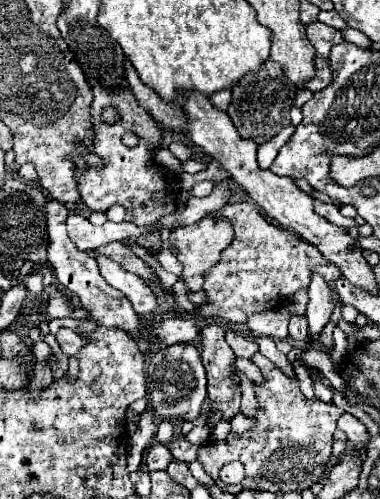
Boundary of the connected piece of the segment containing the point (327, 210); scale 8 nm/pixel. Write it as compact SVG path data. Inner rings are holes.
M312 197L312 199L314 199L314 211L316 211L320 217L328 219L330 223L334 223L334 225L338 225L338 227L344 227L344 229L356 225L354 219L346 219L346 217L342 217L340 211L338 211L338 207L336 207L334 203L330 203L330 201L324 203L324 201L316 199L316 197Z

